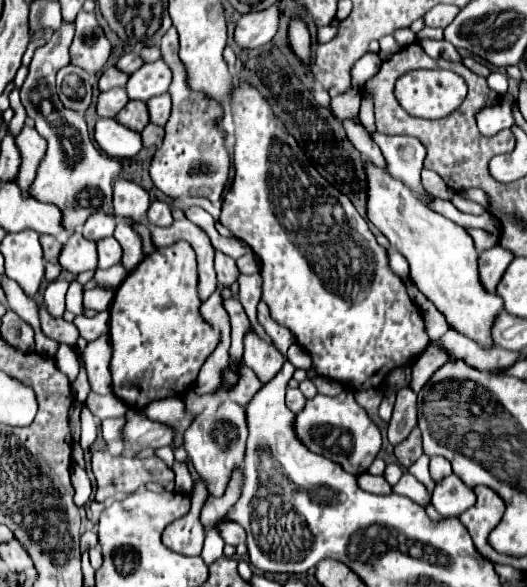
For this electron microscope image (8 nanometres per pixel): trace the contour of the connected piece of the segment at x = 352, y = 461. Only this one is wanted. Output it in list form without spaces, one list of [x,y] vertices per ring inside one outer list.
[[[344,390],[336,398],[322,394],[310,398],[304,410],[298,412],[294,418],[294,432],[298,440],[306,444],[308,450],[330,458],[332,462],[340,464],[346,472],[354,476],[360,476],[370,468],[372,460],[376,458],[382,446],[382,436],[378,426],[370,420],[366,410],[354,400],[352,390]]]

